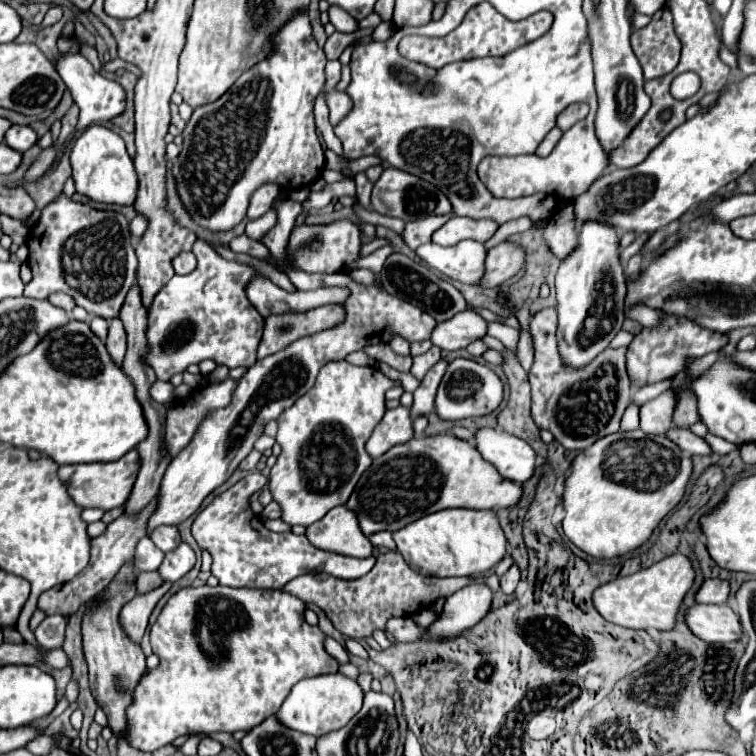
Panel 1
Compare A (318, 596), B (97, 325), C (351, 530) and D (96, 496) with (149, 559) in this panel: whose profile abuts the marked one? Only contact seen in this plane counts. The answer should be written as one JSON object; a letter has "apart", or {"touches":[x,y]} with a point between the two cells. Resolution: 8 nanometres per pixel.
{"A":"apart","B":"apart","C":"apart","D":"apart"}

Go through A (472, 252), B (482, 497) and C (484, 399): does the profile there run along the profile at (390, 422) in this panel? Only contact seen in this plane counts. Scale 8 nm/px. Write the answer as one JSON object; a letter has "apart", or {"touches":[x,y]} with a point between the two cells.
{"A":"apart","B":{"touches":[392,447]},"C":"apart"}

